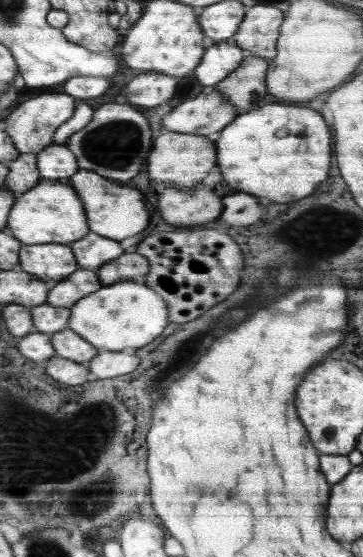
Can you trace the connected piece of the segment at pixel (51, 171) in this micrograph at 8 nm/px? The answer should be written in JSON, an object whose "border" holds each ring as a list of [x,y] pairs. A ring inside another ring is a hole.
{"border":[[[53,143],[36,156],[36,164],[43,180],[64,181],[80,170],[75,154],[65,144]]]}

